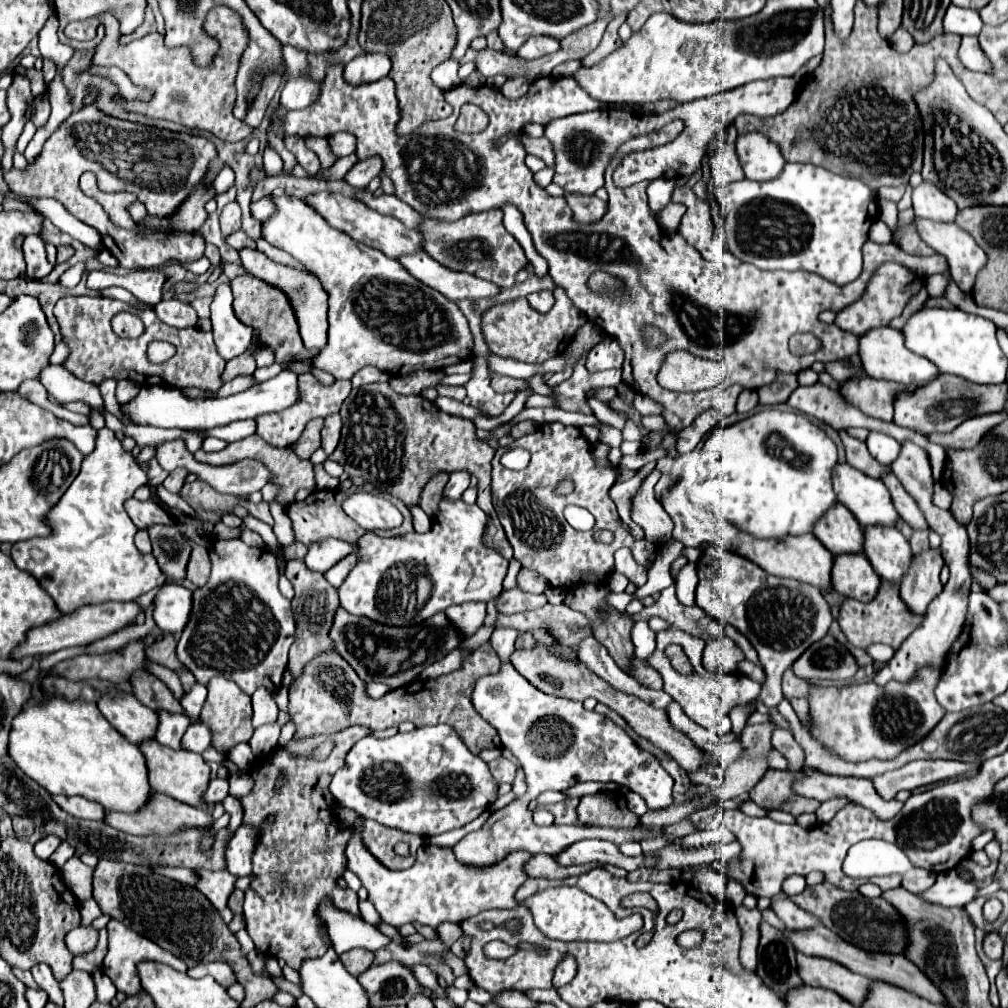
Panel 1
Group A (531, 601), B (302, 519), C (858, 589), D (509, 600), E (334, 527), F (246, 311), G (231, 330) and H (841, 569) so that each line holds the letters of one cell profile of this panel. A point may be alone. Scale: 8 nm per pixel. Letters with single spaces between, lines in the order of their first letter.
A D
B E
C H
F
G

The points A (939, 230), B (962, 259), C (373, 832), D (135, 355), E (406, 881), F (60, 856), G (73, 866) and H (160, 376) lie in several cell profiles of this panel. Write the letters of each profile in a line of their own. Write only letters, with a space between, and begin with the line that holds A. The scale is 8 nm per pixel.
A B
C
D H
E
F
G

